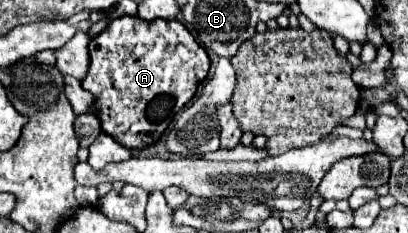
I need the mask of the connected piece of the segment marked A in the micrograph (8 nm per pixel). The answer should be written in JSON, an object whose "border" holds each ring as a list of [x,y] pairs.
{"border":[[[120,16],[90,40],[90,70],[82,82],[82,88],[96,96],[96,114],[106,134],[126,148],[146,148],[160,140],[172,118],[196,94],[196,88],[200,80],[208,76],[208,70],[210,58],[206,50],[194,40],[182,22],[144,22],[138,16]]]}

